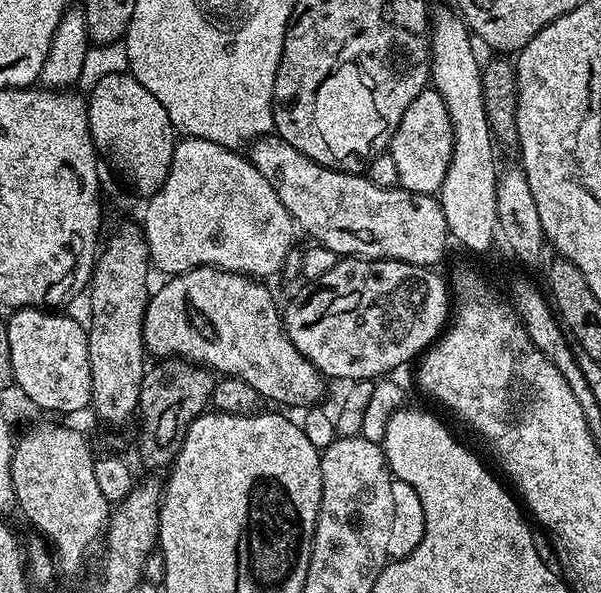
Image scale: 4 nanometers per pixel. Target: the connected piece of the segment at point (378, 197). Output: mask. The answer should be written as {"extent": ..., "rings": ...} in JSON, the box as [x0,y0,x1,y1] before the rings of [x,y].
{"extent":[250,134,450,266],"rings":[[[269,134],[261,136],[250,148],[250,159],[262,178],[274,186],[282,206],[313,236],[317,245],[334,250],[340,258],[363,258],[366,260],[401,260],[407,264],[436,266],[450,245],[448,223],[440,209],[439,199],[426,192],[407,192],[405,188],[374,186],[367,175],[355,176],[352,172],[339,172],[336,166],[319,164],[302,150],[294,150],[282,137]]]}

